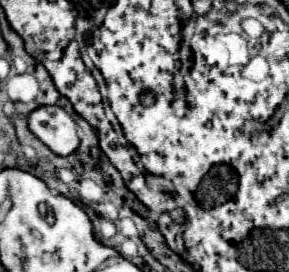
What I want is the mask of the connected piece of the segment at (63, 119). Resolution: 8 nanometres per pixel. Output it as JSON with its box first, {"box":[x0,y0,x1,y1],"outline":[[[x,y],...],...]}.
{"box":[28,106,80,156],"outline":[[[60,106],[36,108],[28,116],[28,126],[58,156],[70,156],[80,146],[76,122]]]}

